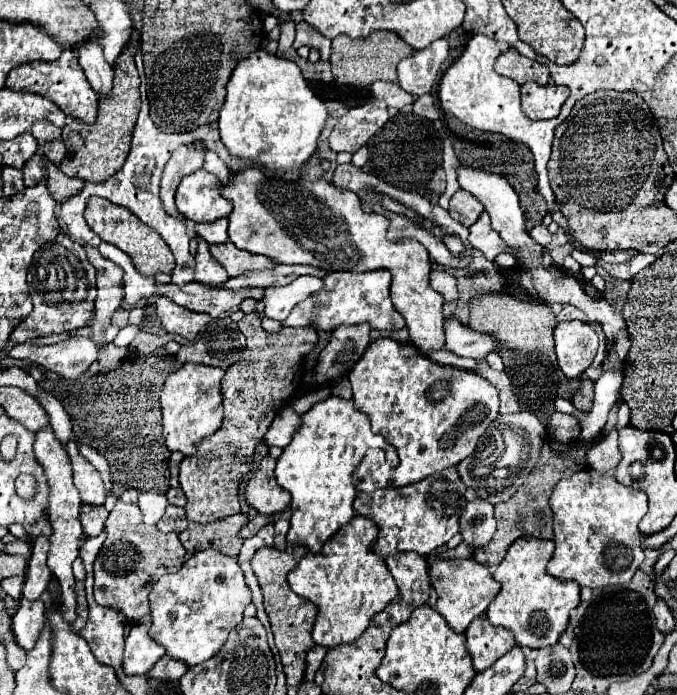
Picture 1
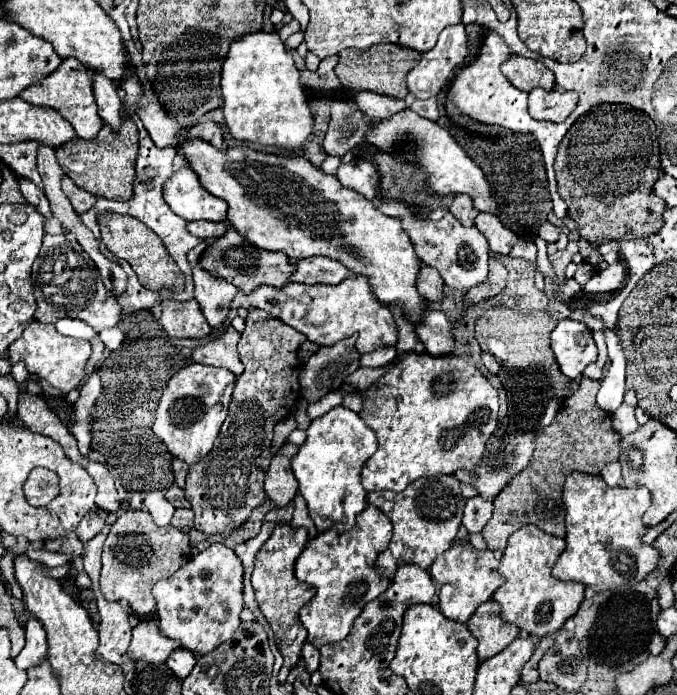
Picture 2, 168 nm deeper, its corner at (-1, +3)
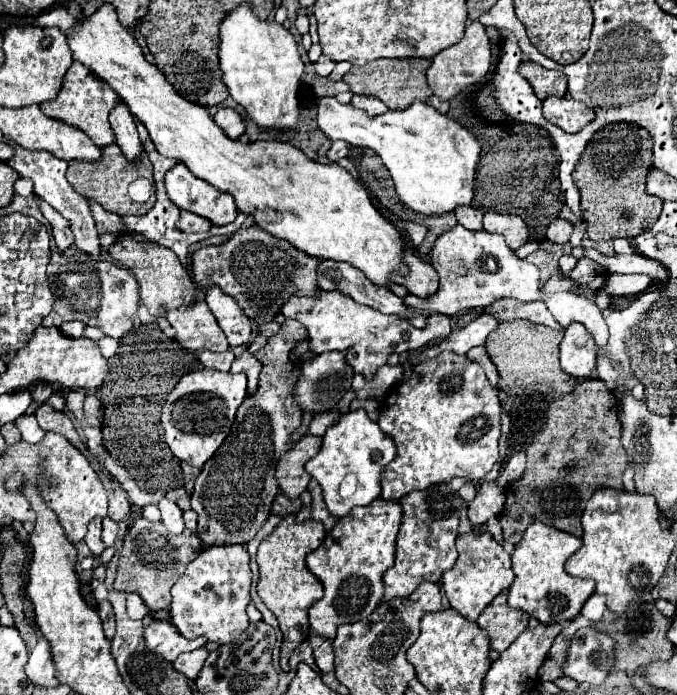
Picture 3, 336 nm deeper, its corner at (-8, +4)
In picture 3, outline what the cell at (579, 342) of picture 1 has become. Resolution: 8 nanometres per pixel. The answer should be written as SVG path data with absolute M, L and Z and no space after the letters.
M570 323L560 343L560 367L572 377L590 377L596 369L598 347L582 323Z

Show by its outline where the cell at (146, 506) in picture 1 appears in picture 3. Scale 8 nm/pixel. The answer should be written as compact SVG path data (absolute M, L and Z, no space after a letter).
M160 499L160 503L158 503L158 509L160 509L160 513L162 513L162 523L168 527L168 531L170 533L180 533L182 529L184 529L184 521L182 521L182 511L180 511L180 507L174 503L174 501L170 501L170 499Z

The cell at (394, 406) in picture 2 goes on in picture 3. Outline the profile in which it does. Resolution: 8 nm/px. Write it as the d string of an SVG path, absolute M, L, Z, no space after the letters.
M442 351L440 355L414 365L412 375L406 381L390 387L388 393L380 399L378 425L396 443L396 457L382 469L380 475L382 499L398 501L410 491L422 491L428 485L450 481L452 477L482 479L498 461L500 413L502 405L498 391L494 391L494 387L490 385L484 369L478 363L470 361L466 355Z

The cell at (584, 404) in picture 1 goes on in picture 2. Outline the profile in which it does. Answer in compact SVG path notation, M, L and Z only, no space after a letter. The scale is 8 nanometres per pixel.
M583 376L579 388L563 400L555 422L551 426L543 426L537 430L535 450L529 466L523 472L519 472L519 476L515 476L511 484L507 484L503 492L493 500L493 516L481 532L491 550L503 552L507 546L507 538L527 524L535 524L547 534L565 538L565 508L561 496L567 474L577 470L601 474L605 464L617 462L621 436L613 430L611 416L597 406L597 390L599 382Z

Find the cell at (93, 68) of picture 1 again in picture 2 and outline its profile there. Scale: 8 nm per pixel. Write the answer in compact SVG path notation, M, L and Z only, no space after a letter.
M93 72L93 82L95 82L95 98L97 98L97 106L99 106L99 116L111 124L113 130L121 128L121 96L117 94L117 86L105 78L103 74Z

